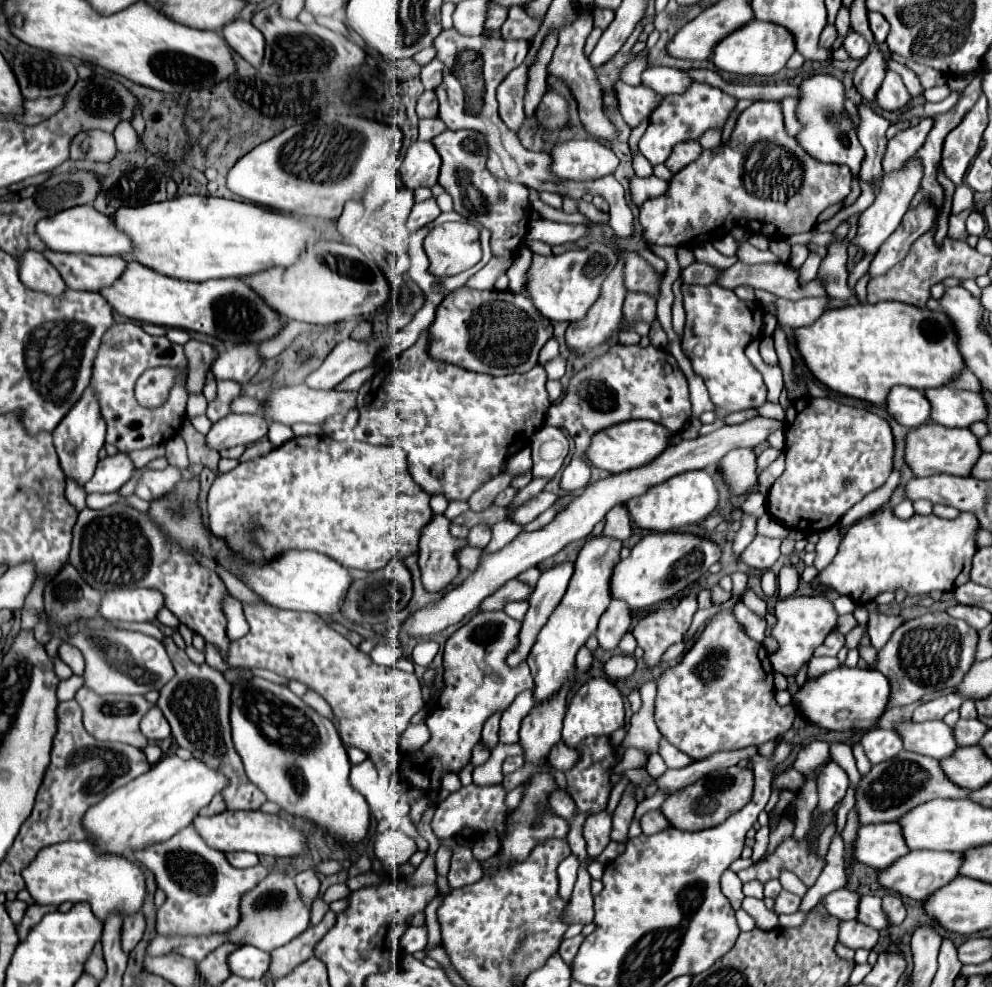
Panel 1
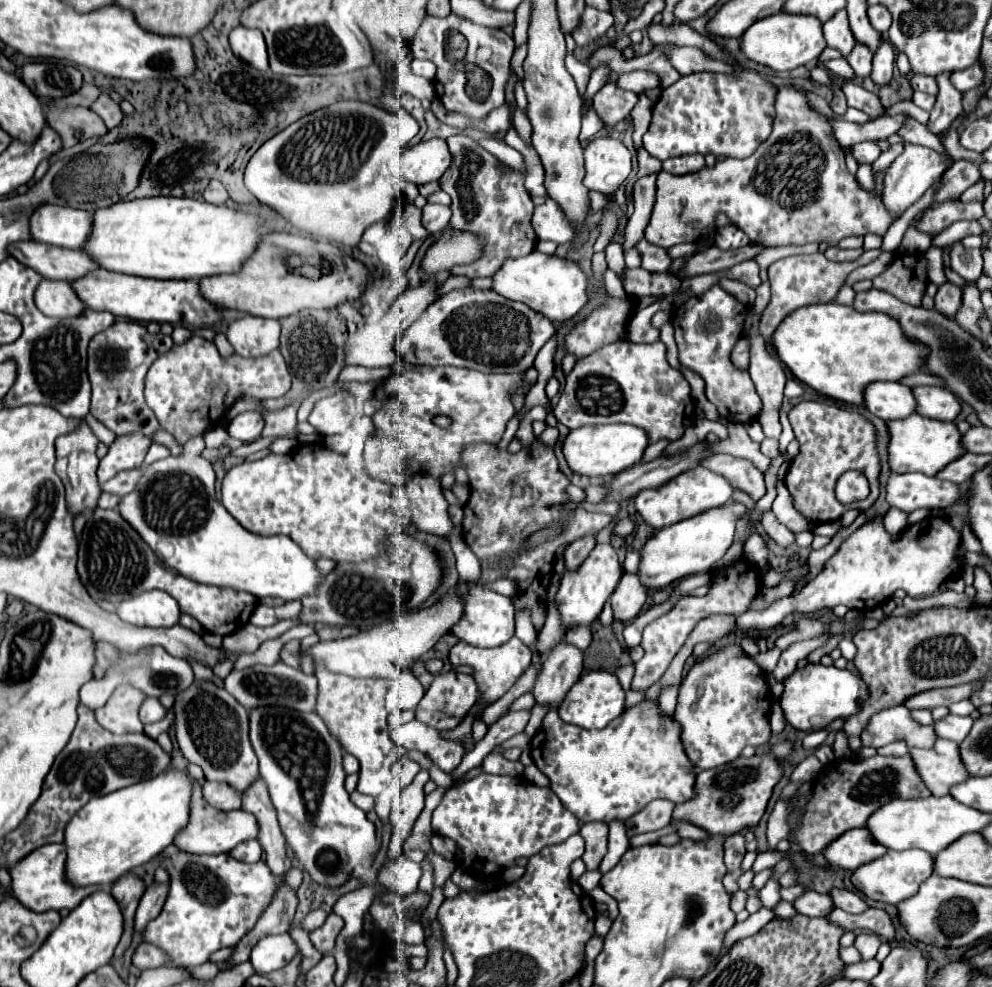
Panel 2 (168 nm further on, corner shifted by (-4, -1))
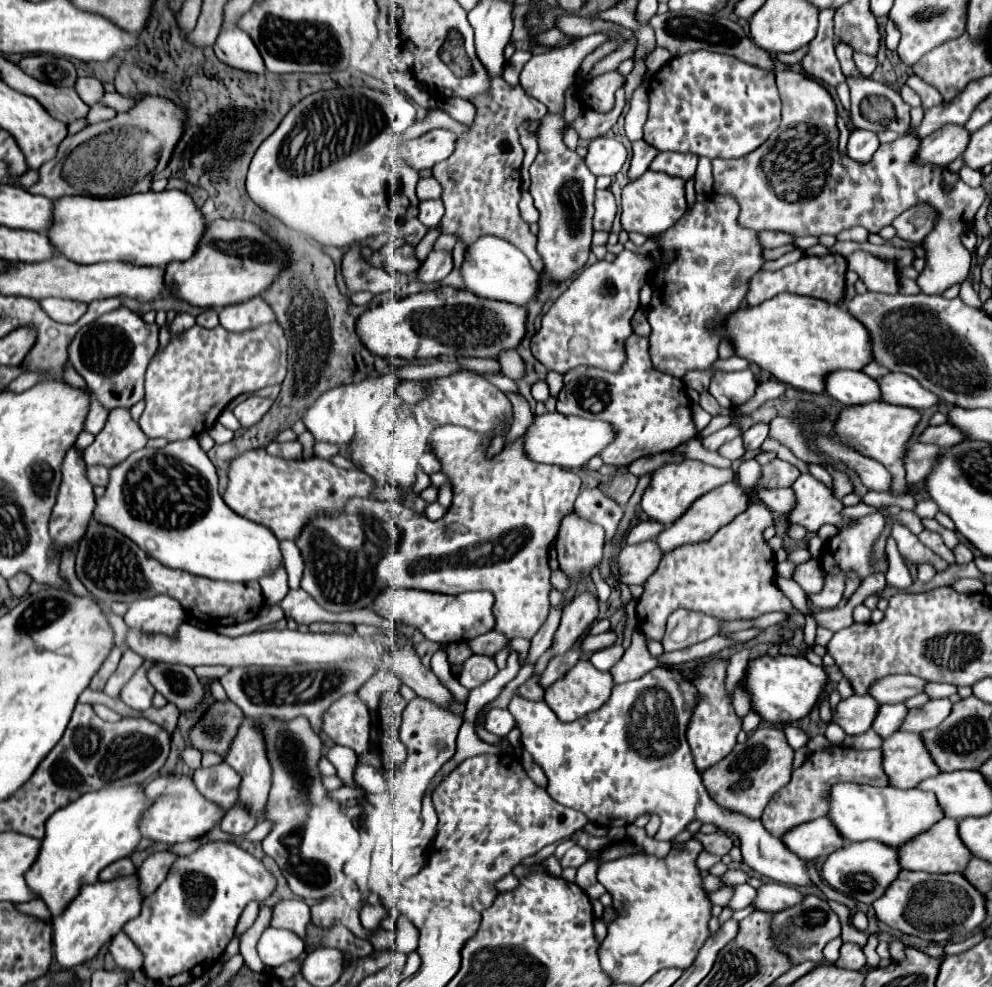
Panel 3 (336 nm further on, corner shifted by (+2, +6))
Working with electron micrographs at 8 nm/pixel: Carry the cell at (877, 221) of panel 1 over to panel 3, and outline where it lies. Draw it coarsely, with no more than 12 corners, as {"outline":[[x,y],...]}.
{"outline":[[947,124],[919,142],[915,164],[947,166],[969,142],[965,126]]}

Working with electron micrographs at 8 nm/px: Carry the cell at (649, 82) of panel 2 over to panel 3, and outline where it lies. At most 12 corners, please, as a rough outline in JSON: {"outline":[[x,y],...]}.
{"outline":[[617,70],[597,76],[577,96],[583,104],[609,112],[625,76]]}

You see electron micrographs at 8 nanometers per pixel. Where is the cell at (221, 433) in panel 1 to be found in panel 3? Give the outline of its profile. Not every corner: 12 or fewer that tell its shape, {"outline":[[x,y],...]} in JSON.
{"outline":[[247,398],[233,414],[245,428],[271,408],[269,398]]}

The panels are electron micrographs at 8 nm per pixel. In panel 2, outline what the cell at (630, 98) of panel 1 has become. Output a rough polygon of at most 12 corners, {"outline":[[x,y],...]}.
{"outline":[[601,87],[593,109],[603,125],[623,121],[637,103],[631,91]]}

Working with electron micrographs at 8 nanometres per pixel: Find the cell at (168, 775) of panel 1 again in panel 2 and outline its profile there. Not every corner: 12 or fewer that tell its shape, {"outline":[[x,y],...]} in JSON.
{"outline":[[177,769],[91,799],[65,827],[65,879],[111,885],[189,819]]}

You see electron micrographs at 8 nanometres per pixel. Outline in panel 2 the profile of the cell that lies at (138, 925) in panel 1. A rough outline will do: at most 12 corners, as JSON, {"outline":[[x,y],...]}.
{"outline":[[153,881],[145,889],[135,915],[141,931],[161,913],[169,883]]}

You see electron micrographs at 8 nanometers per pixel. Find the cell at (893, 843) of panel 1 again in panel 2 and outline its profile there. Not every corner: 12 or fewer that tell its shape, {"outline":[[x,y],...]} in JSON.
{"outline":[[863,829],[833,839],[823,857],[833,867],[853,871],[883,855]]}

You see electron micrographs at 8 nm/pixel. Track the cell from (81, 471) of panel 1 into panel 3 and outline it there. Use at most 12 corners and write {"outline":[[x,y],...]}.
{"outline":[[65,452],[49,534],[75,546],[95,508],[87,464]]}

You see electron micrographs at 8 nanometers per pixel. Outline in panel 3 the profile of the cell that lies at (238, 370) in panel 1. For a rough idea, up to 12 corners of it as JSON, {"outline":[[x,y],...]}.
{"outline":[[263,298],[219,310],[229,332],[247,332],[273,320]]}

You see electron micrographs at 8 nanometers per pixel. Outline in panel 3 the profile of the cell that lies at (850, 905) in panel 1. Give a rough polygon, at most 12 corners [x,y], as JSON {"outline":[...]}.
{"outline":[[769,880],[753,904],[781,912],[805,896],[797,888]]}

